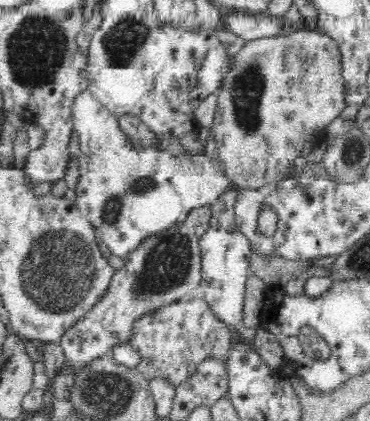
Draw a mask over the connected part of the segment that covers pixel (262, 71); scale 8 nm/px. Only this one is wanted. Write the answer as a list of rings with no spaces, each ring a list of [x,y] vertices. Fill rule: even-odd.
[[[306,29],[291,32],[289,36],[279,34],[248,40],[239,49],[239,52],[234,54],[233,63],[222,80],[220,90],[216,93],[216,101],[215,118],[207,131],[219,149],[217,160],[223,168],[223,175],[239,190],[261,190],[263,186],[272,185],[286,177],[292,176],[293,169],[291,167],[303,163],[307,156],[313,152],[313,149],[322,140],[327,139],[332,122],[339,120],[341,114],[343,114],[343,110],[345,110],[348,104],[347,95],[345,95],[345,77],[343,77],[343,55],[341,54],[341,49],[339,49],[337,41],[323,31],[317,32]]]

